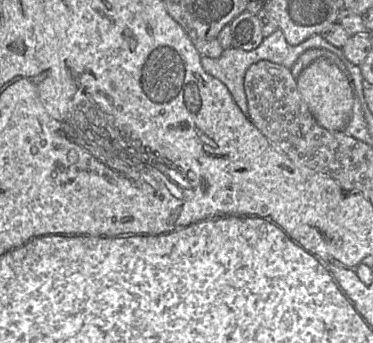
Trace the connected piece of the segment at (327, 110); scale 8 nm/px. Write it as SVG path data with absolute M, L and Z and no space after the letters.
M317 60L297 78L298 91L315 121L329 131L341 132L352 117L355 94L348 76L334 62Z

